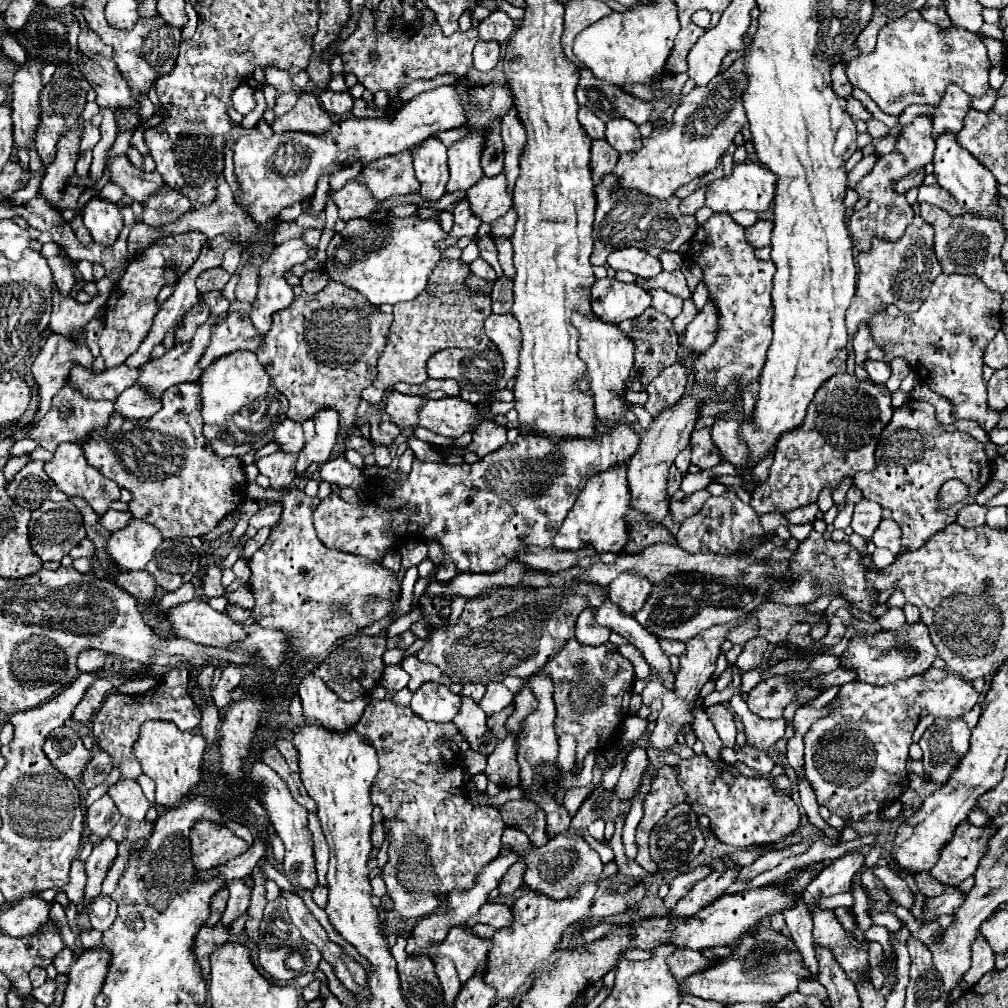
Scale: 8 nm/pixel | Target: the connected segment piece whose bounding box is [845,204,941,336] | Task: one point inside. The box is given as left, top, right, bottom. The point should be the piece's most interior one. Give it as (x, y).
(880, 281)

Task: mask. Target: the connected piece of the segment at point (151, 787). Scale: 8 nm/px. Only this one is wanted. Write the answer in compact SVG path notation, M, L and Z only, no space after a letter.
M141 774L141 776L137 778L137 784L141 786L141 790L143 790L143 794L147 796L147 800L153 802L153 800L155 800L155 784L153 784L145 774Z

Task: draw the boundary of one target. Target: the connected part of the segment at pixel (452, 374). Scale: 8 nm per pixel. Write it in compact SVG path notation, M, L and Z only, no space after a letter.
M441 350L427 362L429 378L453 378L469 392L495 392L503 376L503 360L497 350Z

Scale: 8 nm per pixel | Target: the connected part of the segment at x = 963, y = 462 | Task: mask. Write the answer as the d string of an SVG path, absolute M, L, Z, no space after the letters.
M907 400L895 410L891 424L887 424L877 444L875 458L877 468L873 472L855 474L853 482L867 500L873 500L883 508L883 518L899 524L903 546L909 550L921 548L933 534L955 522L957 510L953 506L941 510L937 504L939 488L947 480L961 480L969 488L969 494L961 504L973 504L979 490L991 478L991 464L983 444L965 432L947 432L937 422L935 408L919 400Z

